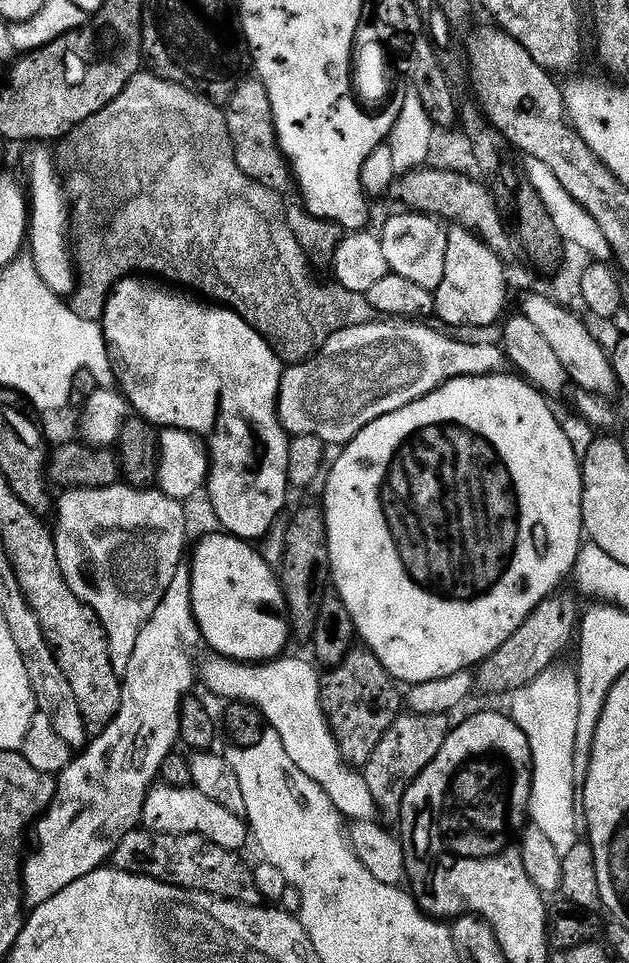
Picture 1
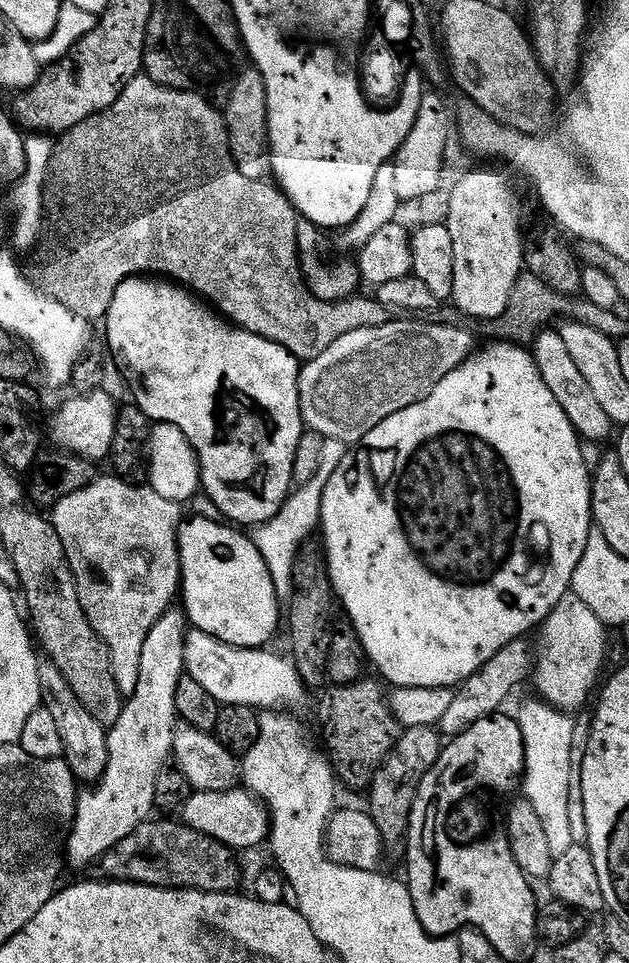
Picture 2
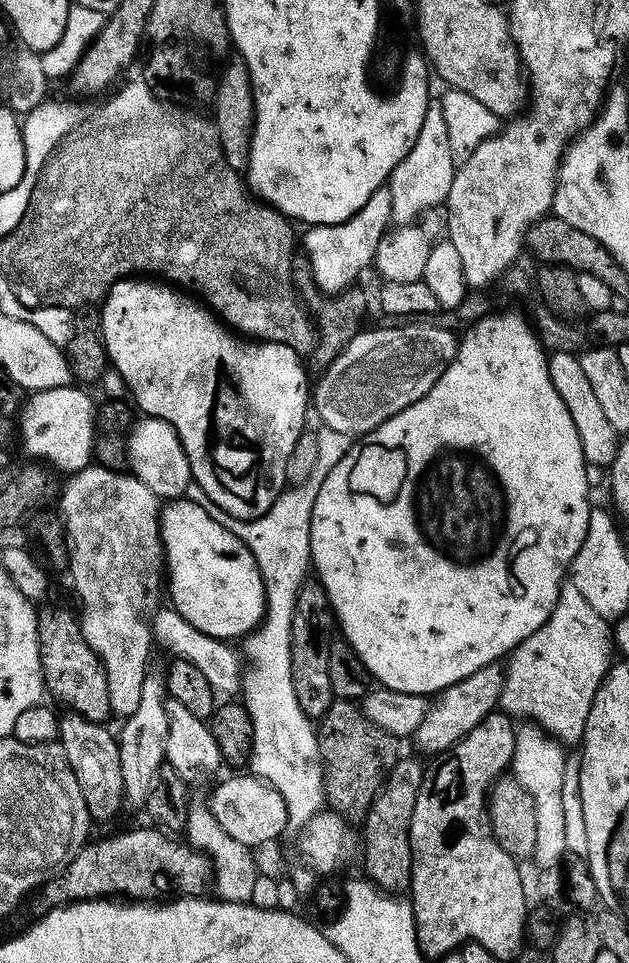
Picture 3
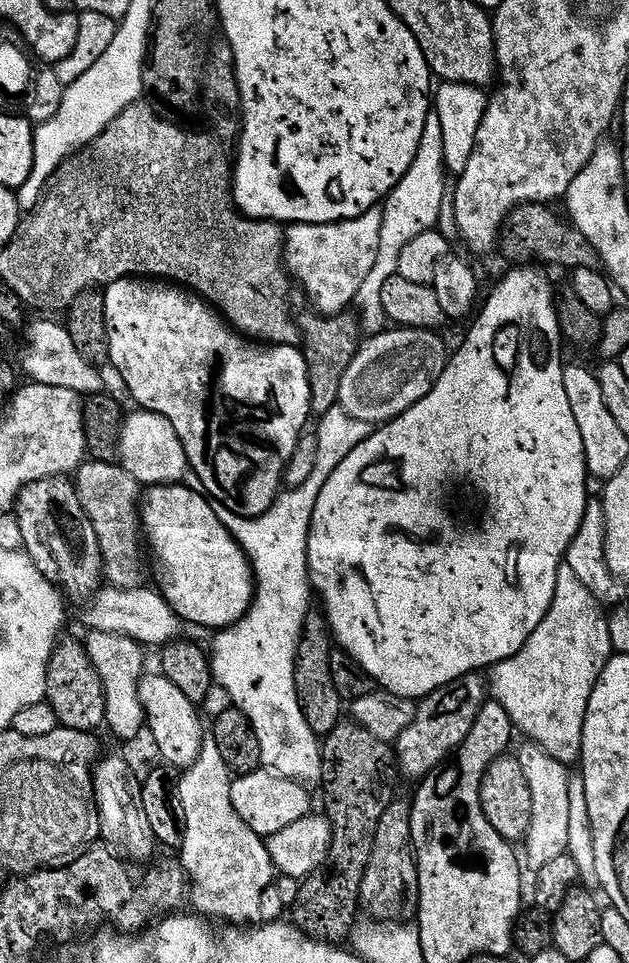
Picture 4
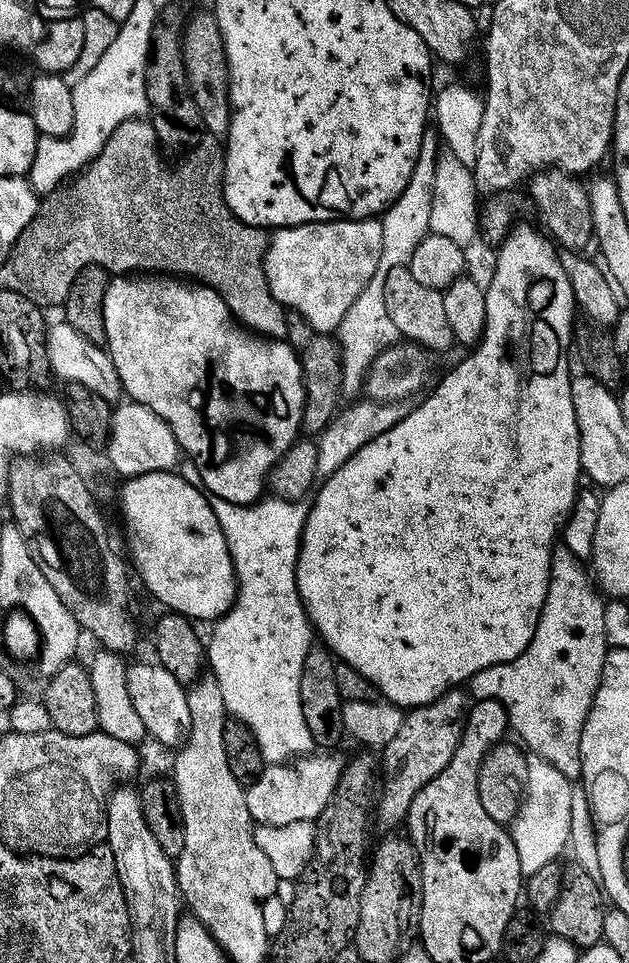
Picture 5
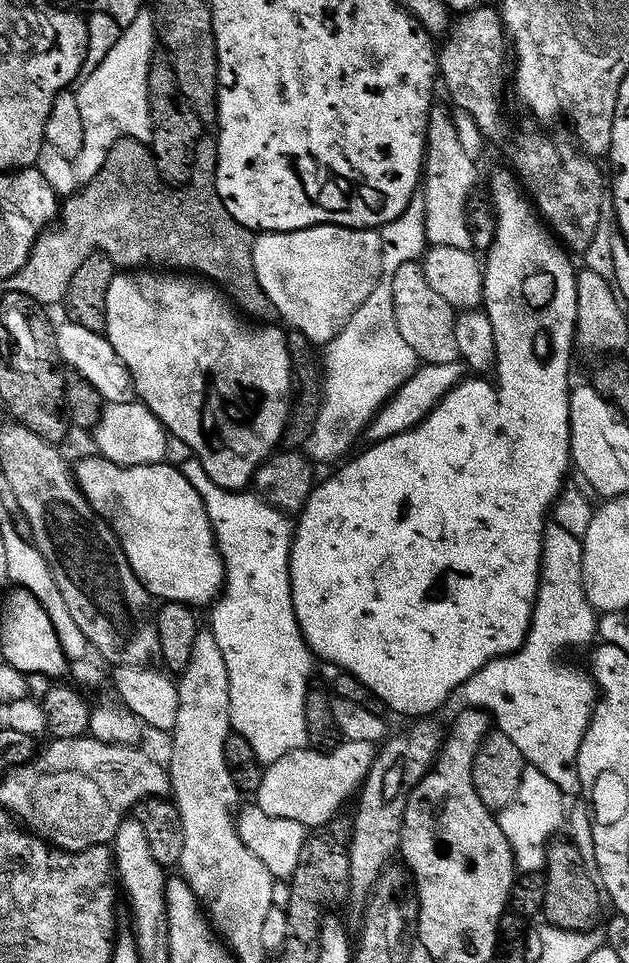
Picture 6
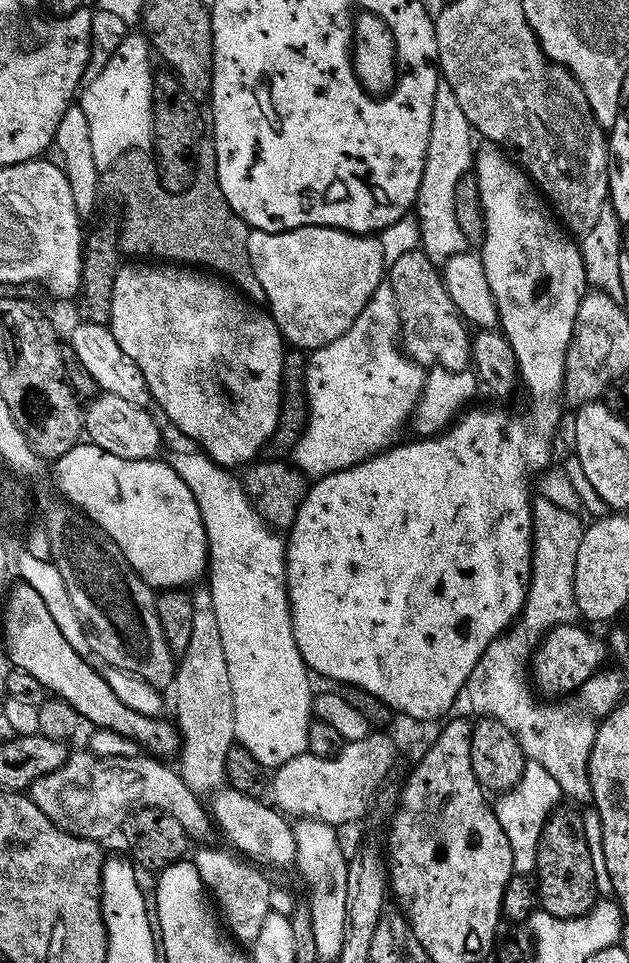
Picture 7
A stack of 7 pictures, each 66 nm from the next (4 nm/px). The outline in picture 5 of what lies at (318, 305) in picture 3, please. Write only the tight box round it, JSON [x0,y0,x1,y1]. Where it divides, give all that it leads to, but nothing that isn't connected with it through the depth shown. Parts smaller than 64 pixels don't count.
[286,311,344,437]

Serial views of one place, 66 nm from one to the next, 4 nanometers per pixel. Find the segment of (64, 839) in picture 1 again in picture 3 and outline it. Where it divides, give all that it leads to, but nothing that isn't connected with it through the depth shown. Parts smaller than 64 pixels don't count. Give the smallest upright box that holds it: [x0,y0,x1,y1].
[118,674,168,805]

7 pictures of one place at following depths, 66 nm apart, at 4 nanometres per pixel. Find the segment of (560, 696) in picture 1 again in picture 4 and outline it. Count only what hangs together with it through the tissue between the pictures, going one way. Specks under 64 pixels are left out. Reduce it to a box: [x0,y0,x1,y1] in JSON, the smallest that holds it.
[514,742,572,870]

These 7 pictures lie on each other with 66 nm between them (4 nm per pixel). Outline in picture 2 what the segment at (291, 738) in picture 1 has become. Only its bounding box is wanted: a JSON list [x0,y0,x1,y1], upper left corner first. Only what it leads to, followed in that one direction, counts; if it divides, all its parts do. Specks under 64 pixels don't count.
[184,627,306,710]

